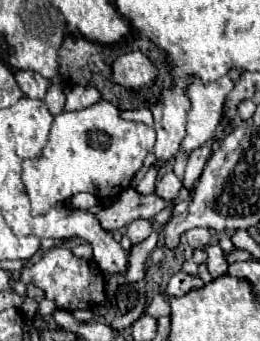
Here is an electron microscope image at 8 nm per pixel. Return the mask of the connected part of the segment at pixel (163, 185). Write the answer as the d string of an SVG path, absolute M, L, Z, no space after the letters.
M172 170L162 174L160 180L156 182L156 194L164 200L176 200L180 196L180 190L182 190L182 182L176 178Z

